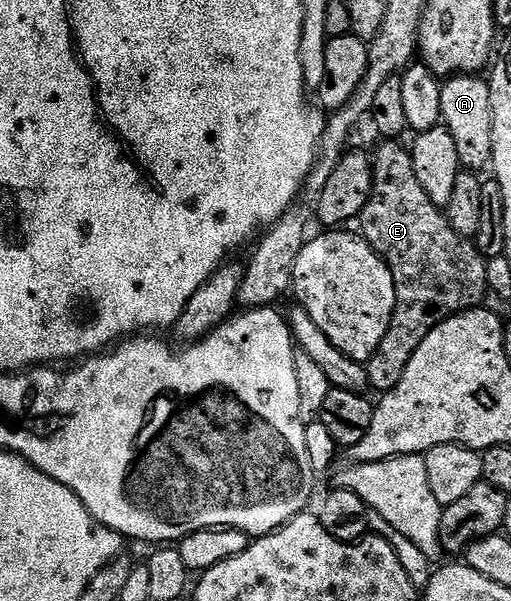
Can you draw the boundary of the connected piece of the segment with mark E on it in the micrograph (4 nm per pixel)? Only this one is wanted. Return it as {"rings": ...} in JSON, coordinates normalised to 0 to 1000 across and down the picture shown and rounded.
{"rings":[[[744,240],[736,250],[736,263],[728,270],[728,323],[701,364],[703,388],[736,414],[736,421],[750,429],[767,449],[775,474],[775,511],[771,526],[763,532],[763,546],[740,572],[732,592],[718,599],[720,639],[732,651],[744,649],[746,657],[761,656],[787,632],[787,619],[795,606],[810,592],[810,586],[834,566],[834,559],[859,536],[869,536],[883,522],[898,522],[902,516],[930,516],[941,507],[959,484],[951,466],[955,438],[939,424],[939,418],[918,398],[896,393],[888,379],[881,379],[875,354],[834,326],[826,306],[818,306],[818,293],[810,293],[806,258],[783,240]]]}

